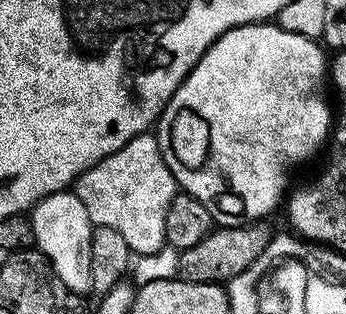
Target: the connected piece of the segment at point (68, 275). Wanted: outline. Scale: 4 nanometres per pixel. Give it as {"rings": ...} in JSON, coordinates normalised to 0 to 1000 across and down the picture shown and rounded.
{"rings":[[[205,605],[142,618],[127,637],[110,637],[101,659],[87,666],[84,697],[98,787],[121,803],[124,818],[156,860],[159,879],[176,885],[176,898],[188,898],[188,911],[199,911],[199,924],[231,936],[260,933],[269,911],[269,885],[263,882],[263,745],[269,717],[243,650],[234,646],[234,631],[223,631],[214,608]]]}

